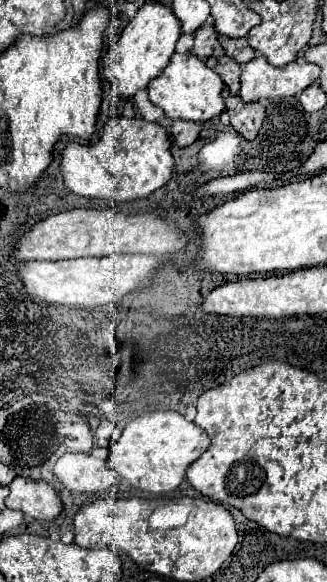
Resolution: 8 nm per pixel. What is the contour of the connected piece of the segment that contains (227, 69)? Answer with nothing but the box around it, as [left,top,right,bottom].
[207,55,241,95]

